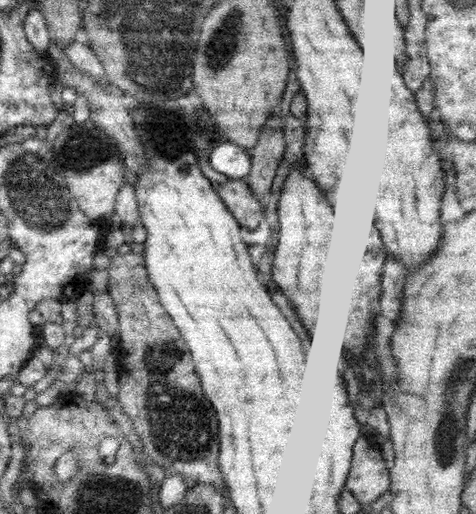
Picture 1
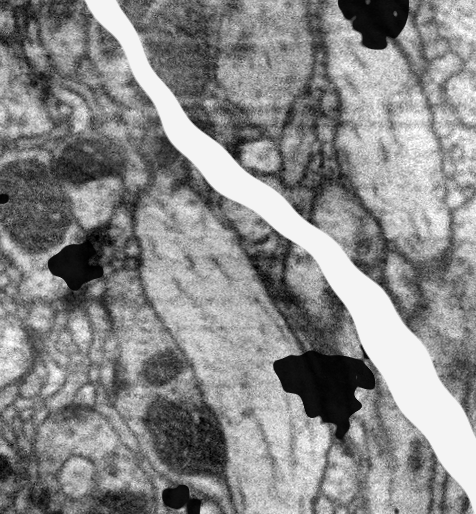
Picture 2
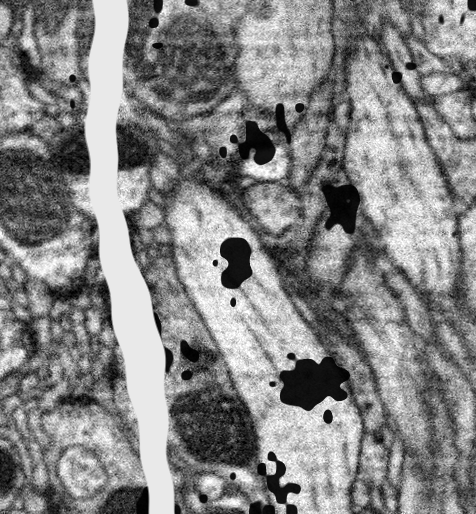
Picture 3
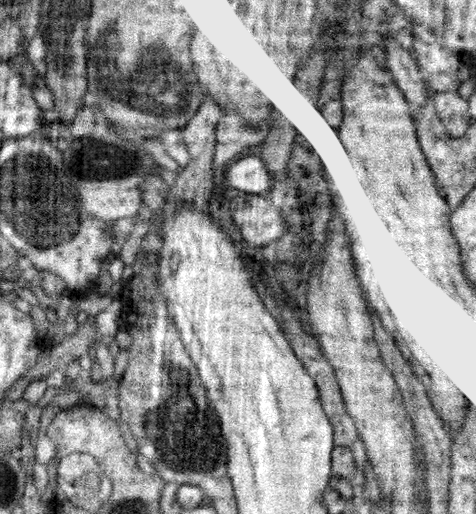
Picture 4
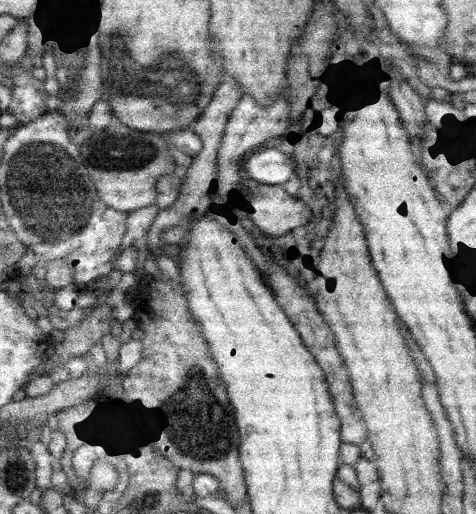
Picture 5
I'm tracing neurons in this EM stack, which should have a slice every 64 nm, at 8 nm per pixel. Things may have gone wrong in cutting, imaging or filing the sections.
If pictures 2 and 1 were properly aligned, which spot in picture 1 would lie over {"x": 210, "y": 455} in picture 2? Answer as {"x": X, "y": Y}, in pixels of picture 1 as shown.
{"x": 206, "y": 444}

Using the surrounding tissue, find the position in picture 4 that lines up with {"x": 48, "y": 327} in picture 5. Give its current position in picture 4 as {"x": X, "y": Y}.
{"x": 45, "y": 329}

